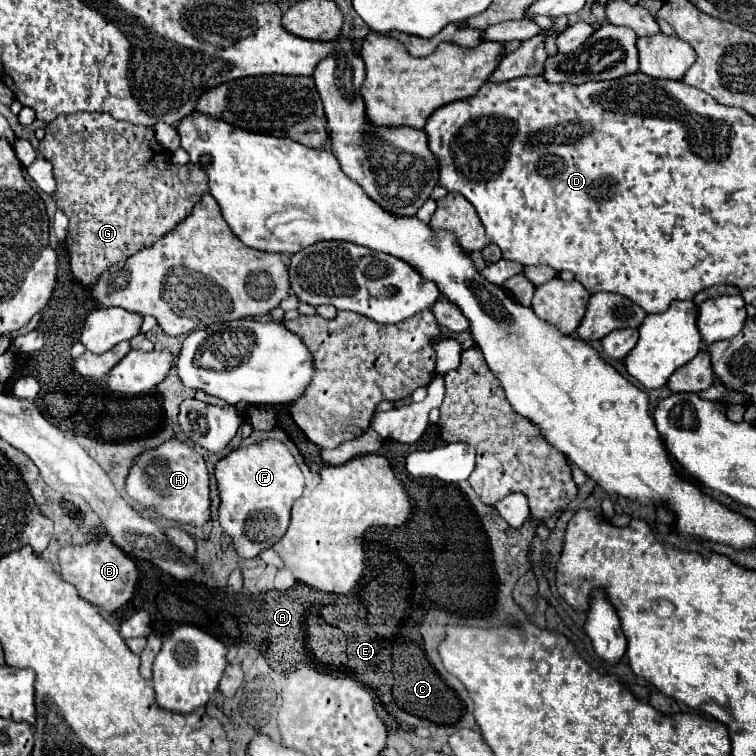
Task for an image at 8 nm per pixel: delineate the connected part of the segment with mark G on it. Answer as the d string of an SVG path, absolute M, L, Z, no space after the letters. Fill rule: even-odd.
M65 114L57 116L45 126L45 138L39 142L39 152L53 166L57 190L55 204L69 218L67 230L67 252L71 258L73 276L93 286L97 278L119 260L149 248L155 240L171 232L181 220L185 220L193 206L207 192L207 174L197 164L171 164L171 152L165 150L157 138L153 126L129 124L111 118L111 114Z

